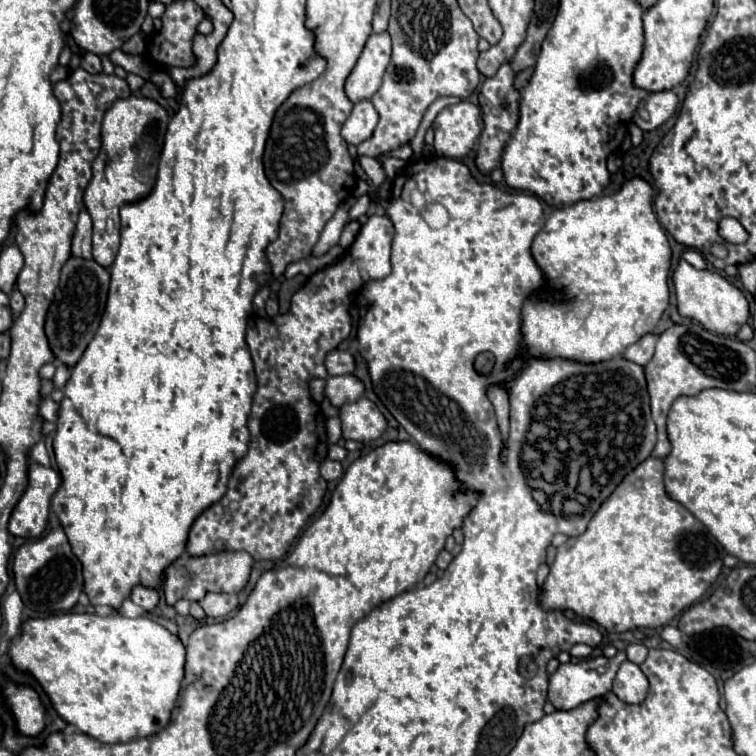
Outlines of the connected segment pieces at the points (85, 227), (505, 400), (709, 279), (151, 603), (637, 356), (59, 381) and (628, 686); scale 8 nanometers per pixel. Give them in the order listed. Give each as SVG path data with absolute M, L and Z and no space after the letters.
M81 210L79 222L73 236L73 256L77 258L91 258L91 216L87 210Z
M491 386L487 394L489 394L489 400L495 406L497 422L499 422L503 440L505 440L507 438L507 432L509 432L509 396L507 396L507 392L501 386Z
M685 260L679 262L675 274L675 296L677 296L677 308L681 316L689 316L699 320L707 330L723 334L723 336L735 336L743 324L749 320L749 302L743 296L739 288L735 288L731 282L727 282L719 272L713 270L697 270Z
M135 586L133 594L131 594L131 600L137 606L141 606L145 612L151 612L159 604L159 592L151 590L151 588L145 588L145 586Z
M645 334L643 338L639 338L639 342L631 344L627 350L625 350L625 358L627 360L633 360L641 366L645 366L651 356L653 356L653 350L655 350L655 342L657 342L657 334Z
M57 364L57 372L55 372L55 378L53 378L55 388L63 388L63 386L65 386L65 382L69 380L69 374L71 374L71 368L69 368L69 366Z
M625 660L619 666L617 676L613 680L613 694L627 704L639 704L647 696L647 690L649 690L649 682L641 672L641 668Z

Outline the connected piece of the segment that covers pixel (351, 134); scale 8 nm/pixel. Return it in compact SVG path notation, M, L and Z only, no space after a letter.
M367 100L357 102L353 106L351 116L347 118L347 122L341 128L343 140L347 144L353 144L353 146L361 144L363 140L367 140L373 134L377 120L379 120L379 114L377 114L377 110L373 108L371 102L367 102Z

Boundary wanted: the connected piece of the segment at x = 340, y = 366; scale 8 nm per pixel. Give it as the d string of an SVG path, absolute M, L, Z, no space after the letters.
M335 350L327 356L325 360L327 372L329 376L337 376L337 374L351 374L355 370L355 358L349 352L343 350Z

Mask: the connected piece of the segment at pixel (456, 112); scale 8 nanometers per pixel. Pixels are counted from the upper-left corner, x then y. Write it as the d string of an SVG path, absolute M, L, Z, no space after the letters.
M461 100L437 114L433 130L433 148L437 154L447 158L463 158L475 148L481 134L481 110L469 100Z

